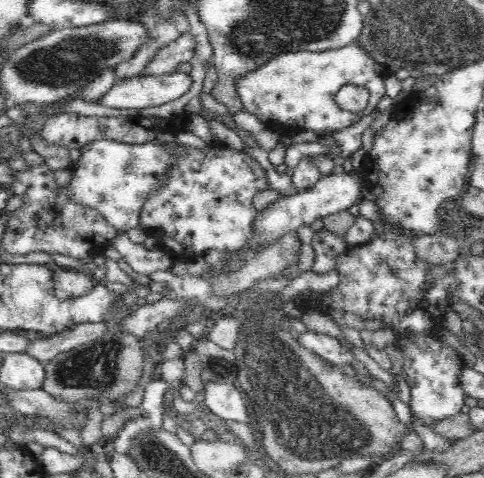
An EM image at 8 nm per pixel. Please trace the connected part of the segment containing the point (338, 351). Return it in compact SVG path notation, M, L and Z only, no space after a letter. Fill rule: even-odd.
M308 330L305 333L298 334L297 338L302 347L333 365L351 365L355 360L354 353L334 336Z

